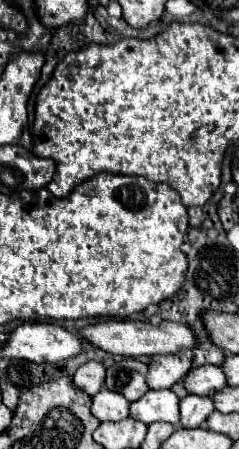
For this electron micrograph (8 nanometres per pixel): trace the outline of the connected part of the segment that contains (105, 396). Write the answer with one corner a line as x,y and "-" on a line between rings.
103,389
93,397
91,413
99,421
121,421
129,417
129,401
123,395

